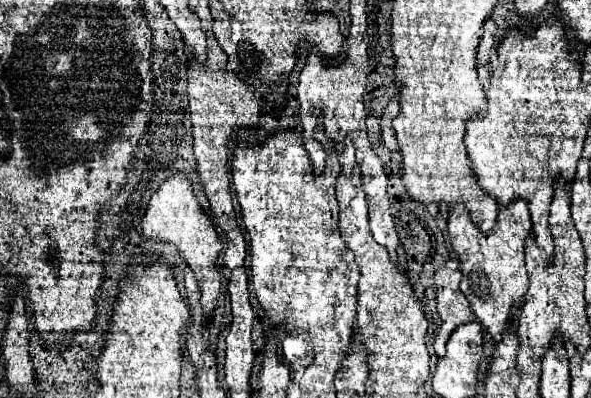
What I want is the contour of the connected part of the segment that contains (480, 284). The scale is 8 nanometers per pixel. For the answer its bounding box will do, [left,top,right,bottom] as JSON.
[448,200,530,340]

